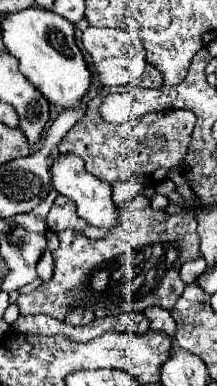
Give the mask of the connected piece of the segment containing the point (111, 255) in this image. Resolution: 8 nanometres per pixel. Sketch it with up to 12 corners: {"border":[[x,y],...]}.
{"border":[[123,211],[105,239],[59,233],[21,315],[173,309],[201,257],[195,213]]}

